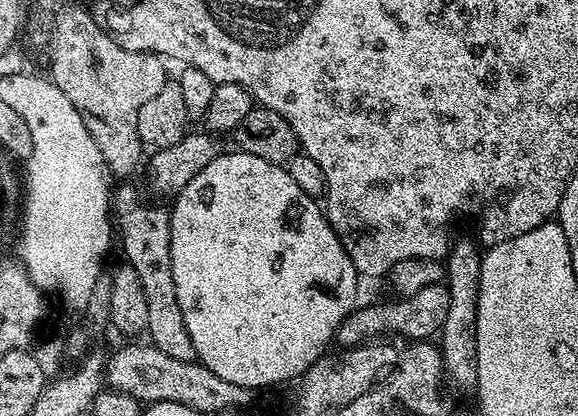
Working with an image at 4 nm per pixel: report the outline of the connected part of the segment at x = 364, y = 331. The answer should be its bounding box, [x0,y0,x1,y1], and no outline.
[335,282,451,348]

